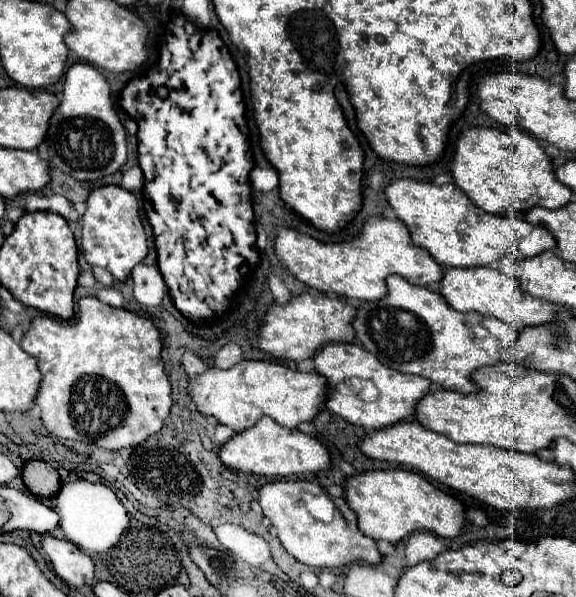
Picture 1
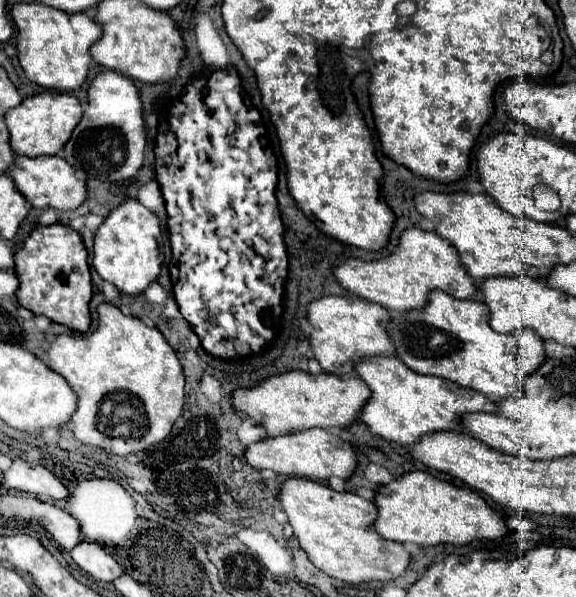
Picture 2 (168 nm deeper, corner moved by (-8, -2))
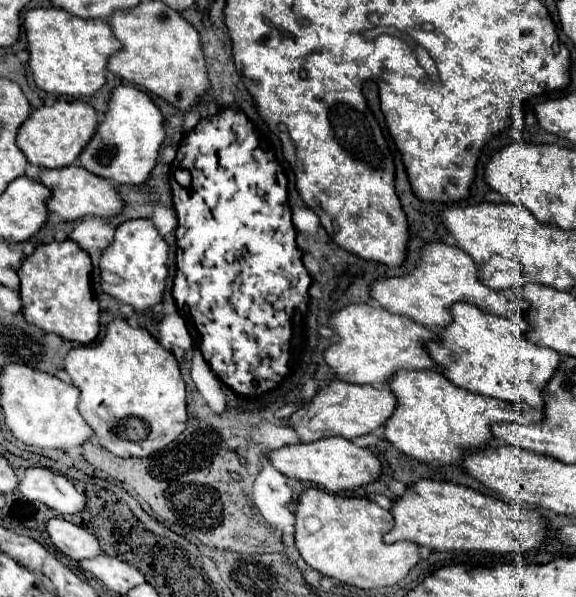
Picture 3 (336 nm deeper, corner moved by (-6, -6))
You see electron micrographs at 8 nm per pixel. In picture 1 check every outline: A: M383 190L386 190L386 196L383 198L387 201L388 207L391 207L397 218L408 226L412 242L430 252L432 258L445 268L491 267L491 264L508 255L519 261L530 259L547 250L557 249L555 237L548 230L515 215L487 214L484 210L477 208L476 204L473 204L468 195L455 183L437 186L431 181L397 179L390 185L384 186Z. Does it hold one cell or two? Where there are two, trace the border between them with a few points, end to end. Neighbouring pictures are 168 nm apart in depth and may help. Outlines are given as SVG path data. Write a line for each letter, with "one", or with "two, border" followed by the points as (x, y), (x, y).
A: one

